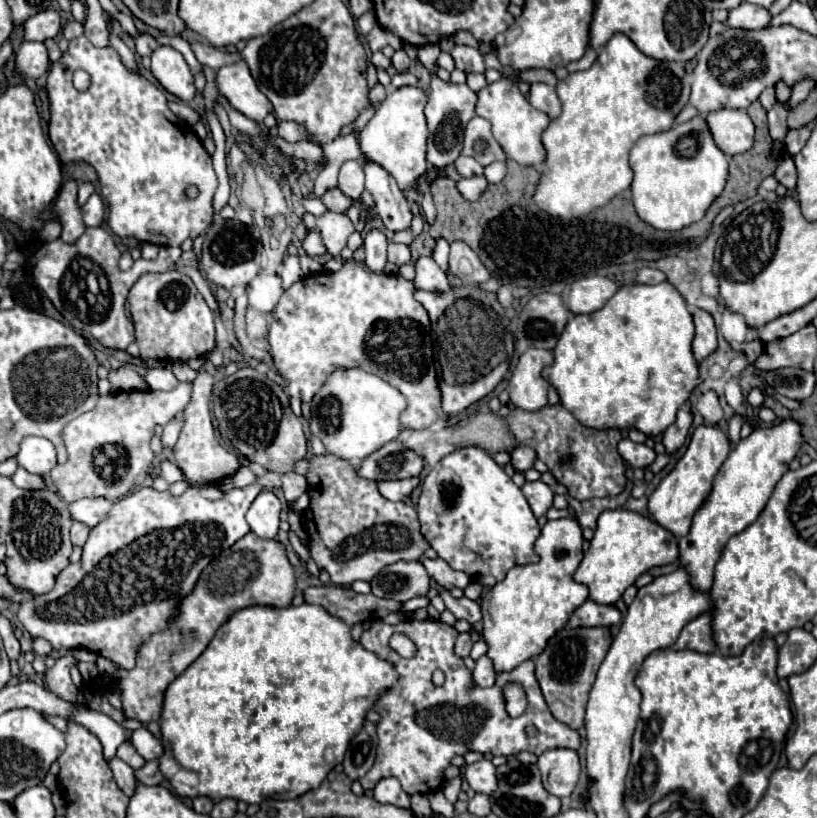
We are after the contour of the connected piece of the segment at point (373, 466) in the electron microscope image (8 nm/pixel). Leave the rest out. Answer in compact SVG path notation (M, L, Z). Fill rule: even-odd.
M393 440L367 456L357 470L359 476L369 480L401 480L419 476L423 470L423 458L417 456L413 450L405 448L401 442Z

